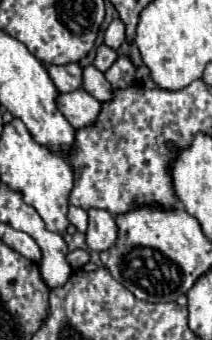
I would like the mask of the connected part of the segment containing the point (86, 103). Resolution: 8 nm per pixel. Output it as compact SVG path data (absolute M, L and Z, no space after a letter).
M76 90L70 94L60 94L58 96L58 108L66 116L66 120L80 130L82 126L90 126L94 118L98 118L98 110L102 110L102 104L86 94L86 90Z

